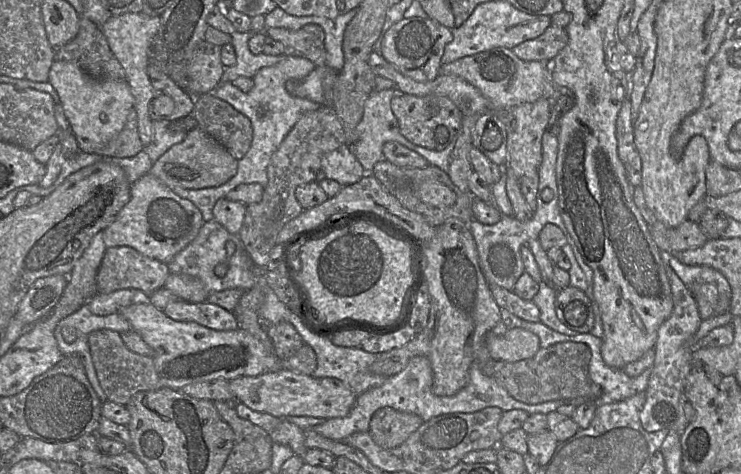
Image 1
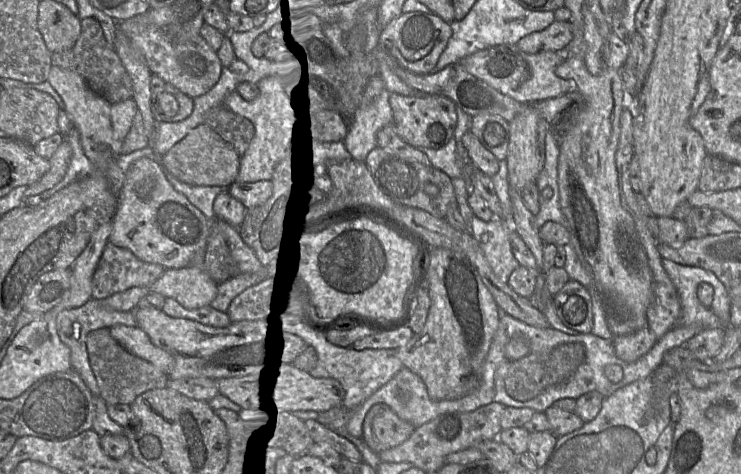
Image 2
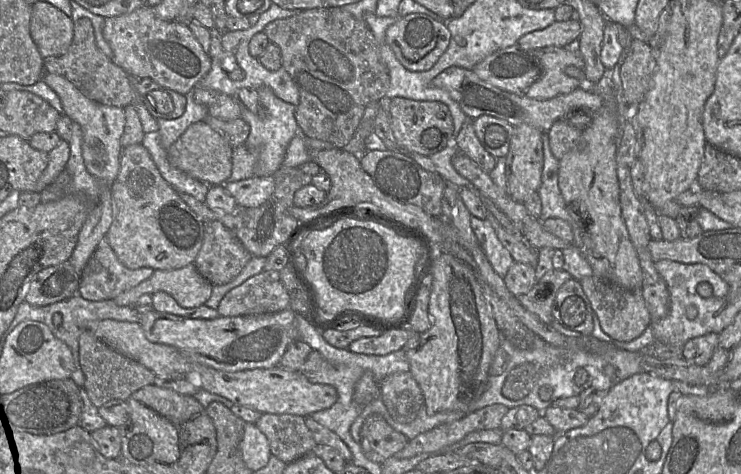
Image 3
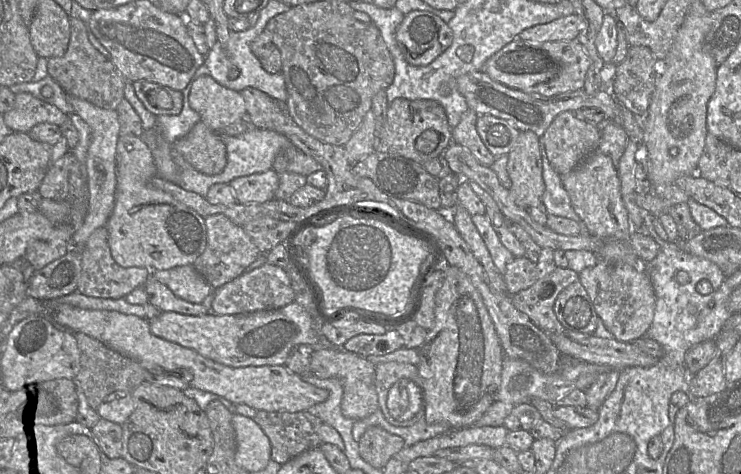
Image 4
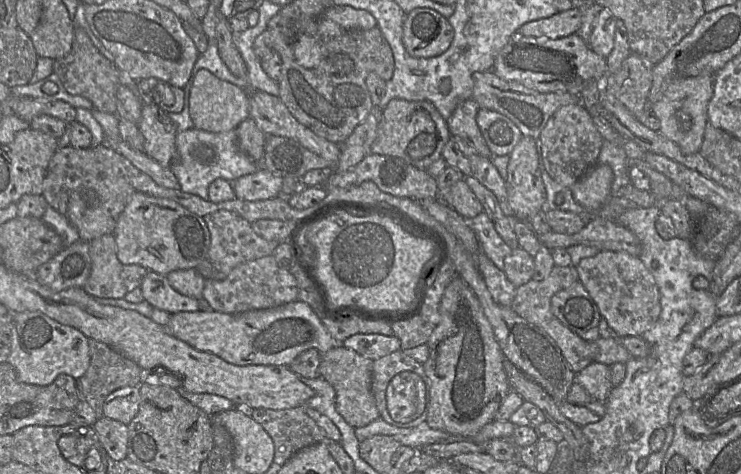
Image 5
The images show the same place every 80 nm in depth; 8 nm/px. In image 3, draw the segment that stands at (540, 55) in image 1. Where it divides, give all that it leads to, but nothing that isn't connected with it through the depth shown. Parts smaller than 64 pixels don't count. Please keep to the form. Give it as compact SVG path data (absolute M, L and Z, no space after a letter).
M577 18L555 21L548 27L523 35L518 44L524 49L539 49L547 46L574 46L582 28Z

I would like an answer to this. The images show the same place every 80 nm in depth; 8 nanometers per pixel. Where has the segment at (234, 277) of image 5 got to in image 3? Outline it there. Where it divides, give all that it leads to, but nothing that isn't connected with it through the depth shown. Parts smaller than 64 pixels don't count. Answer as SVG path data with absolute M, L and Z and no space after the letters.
M262 271L233 288L222 298L217 308L219 316L234 317L276 313L288 309L289 294L280 280L279 271Z

